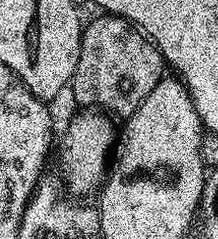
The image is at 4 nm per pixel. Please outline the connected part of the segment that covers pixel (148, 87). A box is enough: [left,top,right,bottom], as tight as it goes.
[71,16,167,119]

